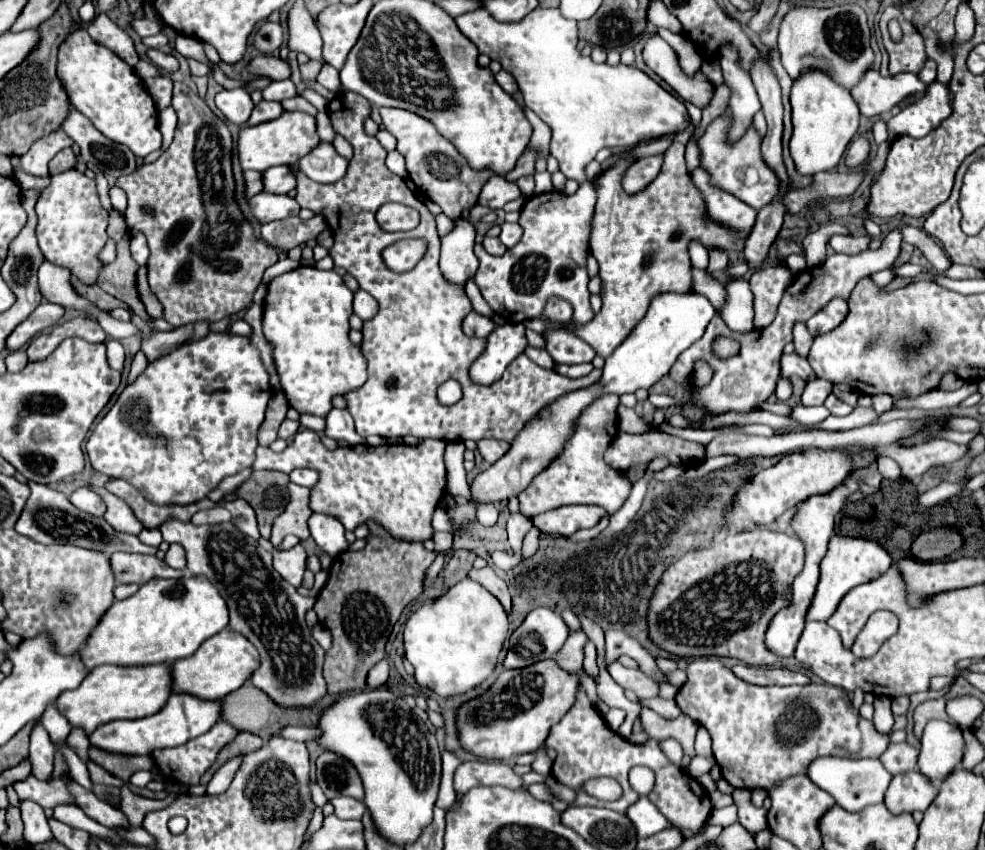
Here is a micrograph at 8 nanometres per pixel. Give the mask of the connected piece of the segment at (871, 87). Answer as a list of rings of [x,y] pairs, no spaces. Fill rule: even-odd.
[[[870,69],[852,89],[852,99],[864,117],[876,117],[884,111],[890,111],[894,105],[904,101],[904,97],[924,91],[926,85],[914,73],[882,77],[878,71]]]

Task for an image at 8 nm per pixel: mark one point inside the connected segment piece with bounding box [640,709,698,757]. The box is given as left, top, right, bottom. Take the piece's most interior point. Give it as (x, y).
(682, 729)

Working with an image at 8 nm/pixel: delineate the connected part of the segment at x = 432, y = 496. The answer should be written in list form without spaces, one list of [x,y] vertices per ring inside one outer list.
[[[300,429],[294,443],[282,453],[274,453],[268,447],[258,447],[252,469],[286,474],[300,467],[316,469],[320,479],[310,489],[310,509],[314,513],[336,517],[346,531],[354,531],[362,523],[376,521],[394,539],[424,541],[432,537],[432,513],[446,489],[444,447],[444,441],[420,439],[416,445],[354,445],[328,451],[316,431]]]

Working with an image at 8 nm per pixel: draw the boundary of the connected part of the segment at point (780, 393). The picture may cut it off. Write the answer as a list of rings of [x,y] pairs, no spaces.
[[[780,377],[778,387],[776,387],[776,397],[782,399],[782,401],[786,401],[790,395],[792,395],[792,383],[790,383],[790,379],[788,377]]]

